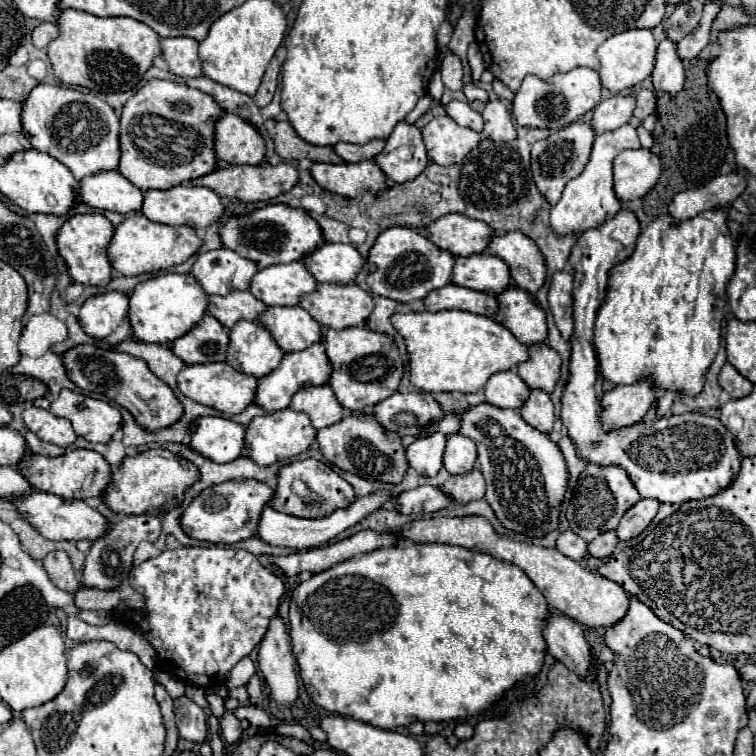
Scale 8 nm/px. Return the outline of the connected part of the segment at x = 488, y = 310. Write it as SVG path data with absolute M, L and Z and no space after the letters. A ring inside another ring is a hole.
M448 284L444 288L432 290L424 298L428 312L440 310L466 310L472 314L480 314L486 318L494 318L498 312L498 300L492 294L482 294L470 288L462 288L456 284Z

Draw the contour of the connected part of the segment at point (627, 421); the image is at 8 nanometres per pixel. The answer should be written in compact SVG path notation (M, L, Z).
M650 376L630 386L614 386L602 398L602 426L606 430L632 426L644 418L652 404L656 404L656 384Z

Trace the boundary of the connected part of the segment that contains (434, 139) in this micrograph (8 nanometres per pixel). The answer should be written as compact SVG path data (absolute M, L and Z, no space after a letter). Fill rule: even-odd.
M450 116L432 118L422 128L428 158L442 166L452 166L464 160L464 156L474 150L480 142L480 134L458 126Z

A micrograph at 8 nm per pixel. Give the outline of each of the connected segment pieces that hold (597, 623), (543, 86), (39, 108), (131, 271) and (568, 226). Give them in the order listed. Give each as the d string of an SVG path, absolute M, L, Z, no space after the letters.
M466 516L466 518L430 518L430 520L416 520L408 530L400 530L400 536L412 542L442 542L452 546L464 546L468 550L476 548L480 552L492 554L504 562L510 562L526 572L526 576L536 584L536 588L544 594L550 608L560 610L562 614L570 616L572 620L590 626L590 628L610 628L618 624L630 606L630 596L608 578L602 578L578 562L566 558L558 550L532 546L524 542L510 540L506 536L498 536L490 522L482 516Z
M574 68L570 72L554 74L548 80L540 80L536 76L526 76L518 92L514 94L510 114L518 126L526 128L564 128L588 110L592 110L600 102L600 76L592 68Z
M38 84L22 104L22 126L34 150L46 152L66 164L78 180L106 170L118 170L120 116L96 94Z
M138 212L138 214L126 216L124 222L116 226L116 232L108 246L108 256L116 274L138 276L144 272L160 272L160 270L178 266L186 262L190 256L194 256L200 250L200 246L202 246L202 238L196 234L194 228L158 224Z
M624 124L618 130L612 130L612 132L596 136L594 148L592 148L592 154L590 154L590 160L588 160L584 172L580 176L572 178L566 184L566 188L562 192L562 198L558 200L558 204L552 206L550 224L552 224L556 234L590 230L590 228L598 226L600 222L612 218L620 210L620 200L616 198L616 192L614 192L612 170L614 170L614 158L624 148L640 148L638 130L636 130L634 124Z

